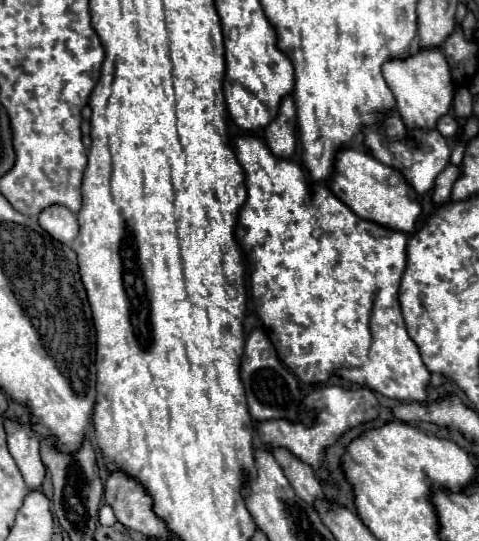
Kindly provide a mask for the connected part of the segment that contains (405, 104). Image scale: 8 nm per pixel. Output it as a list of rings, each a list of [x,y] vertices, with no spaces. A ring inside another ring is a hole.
[[[441,49],[417,51],[409,59],[389,61],[383,67],[383,77],[395,95],[397,111],[407,129],[435,129],[437,121],[449,113],[453,101],[453,83]]]

